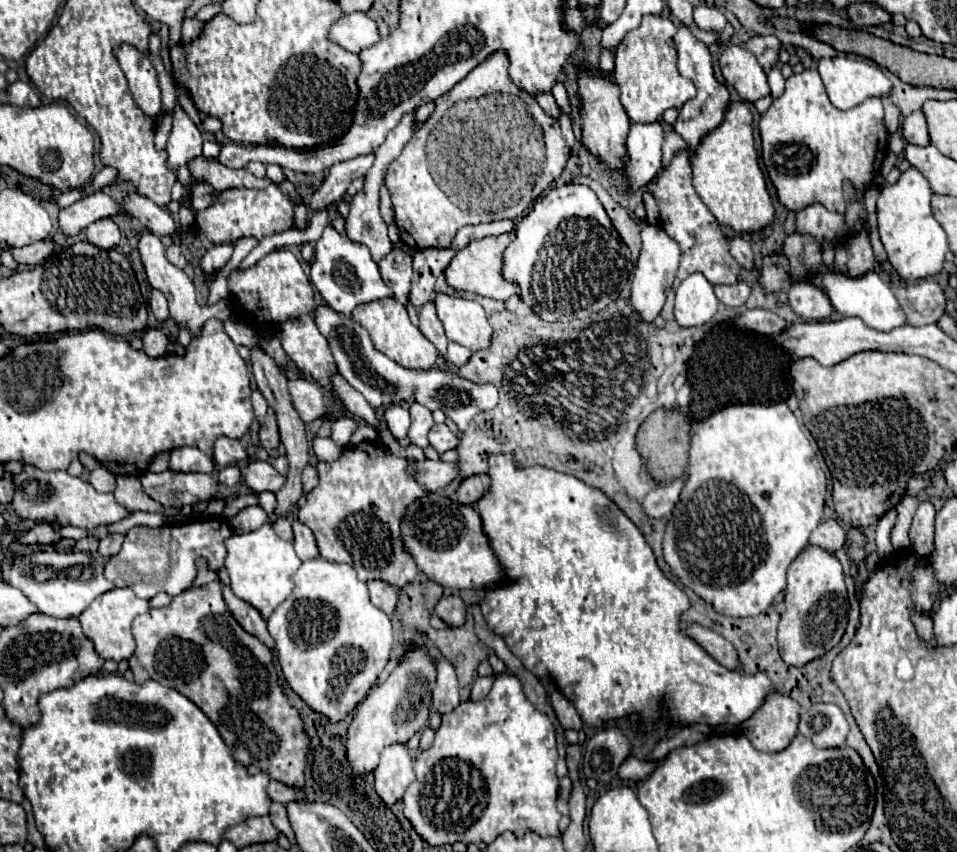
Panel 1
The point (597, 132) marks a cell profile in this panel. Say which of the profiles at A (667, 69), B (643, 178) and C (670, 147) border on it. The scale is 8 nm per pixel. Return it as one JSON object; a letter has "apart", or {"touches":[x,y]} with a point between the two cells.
{"A":{"touches":[619,97]},"B":{"touches":[626,147]},"C":"apart"}

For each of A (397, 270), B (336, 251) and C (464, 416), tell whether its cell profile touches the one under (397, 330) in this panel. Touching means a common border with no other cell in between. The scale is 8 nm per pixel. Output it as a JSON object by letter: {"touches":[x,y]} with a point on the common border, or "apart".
{"A":{"touches":[399,301]},"B":{"touches":[368,302]},"C":{"touches":[384,353]}}

